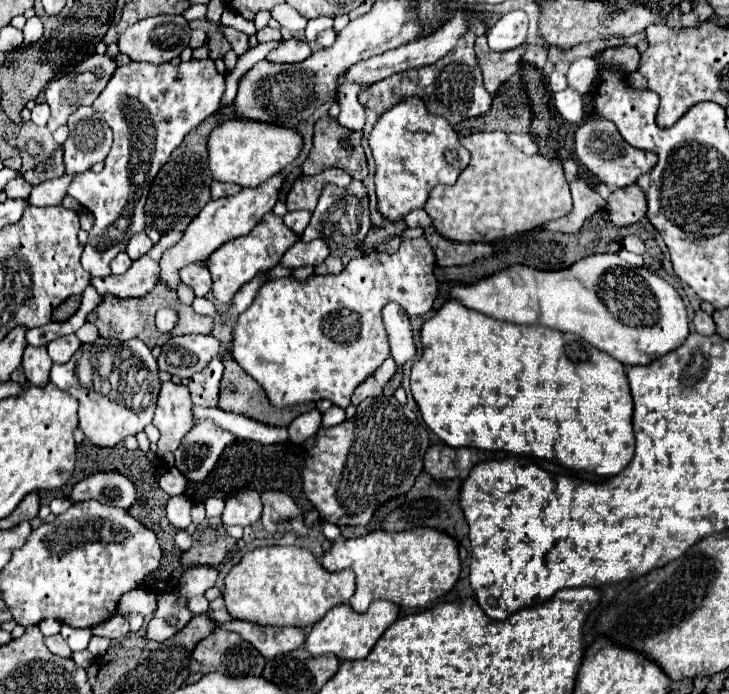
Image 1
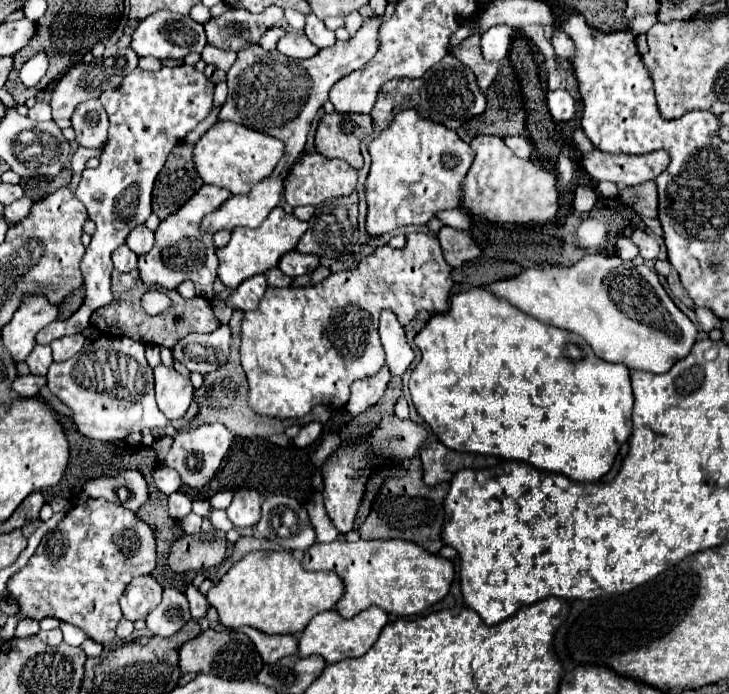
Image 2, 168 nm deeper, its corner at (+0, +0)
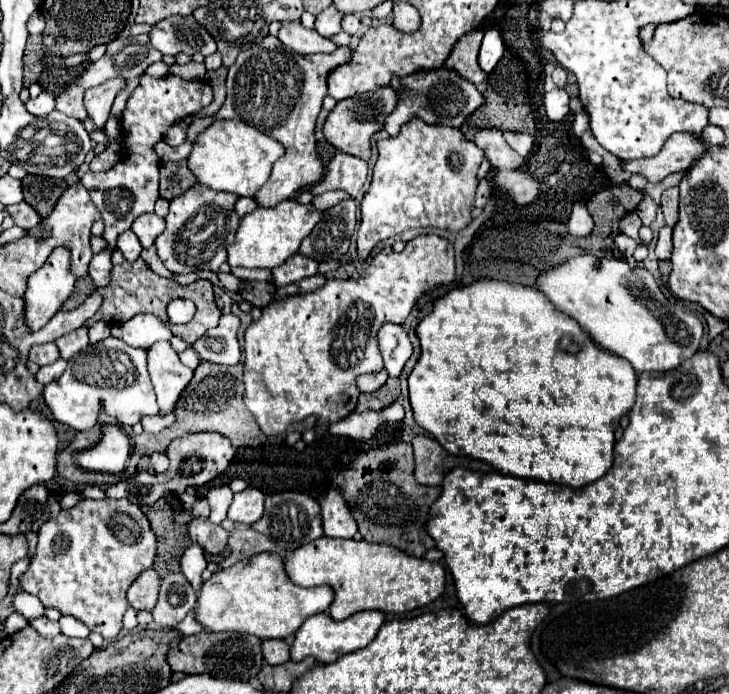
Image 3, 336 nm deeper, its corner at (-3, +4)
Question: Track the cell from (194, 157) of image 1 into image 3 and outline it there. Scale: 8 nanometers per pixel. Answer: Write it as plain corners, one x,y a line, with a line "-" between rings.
187,160
161,162
161,186
159,186
159,194
165,200
173,200
175,196
183,194
185,190
189,190
195,184
197,184
197,178
193,176
193,172
189,172

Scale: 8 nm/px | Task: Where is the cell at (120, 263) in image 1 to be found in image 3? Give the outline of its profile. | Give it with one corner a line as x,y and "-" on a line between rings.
127,230
127,232
123,232
123,234
119,236
117,248
119,248
119,252
125,256
125,260
129,260
129,262
137,260
139,254
141,254
141,250
143,250
141,244
139,244
139,240
137,240
137,236
135,236
131,230

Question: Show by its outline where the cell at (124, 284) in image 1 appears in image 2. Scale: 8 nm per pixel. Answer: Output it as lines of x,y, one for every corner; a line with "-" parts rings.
204,184
182,208
178,208
178,212
164,218
156,228
154,248
138,258
138,270
142,280
146,280
146,284
160,284
166,288
176,288
180,282
192,280
196,286
196,294
202,294
212,300
212,282
216,278
218,256
212,234
202,230
202,220
206,214
218,210
230,196
232,194
226,192
226,188

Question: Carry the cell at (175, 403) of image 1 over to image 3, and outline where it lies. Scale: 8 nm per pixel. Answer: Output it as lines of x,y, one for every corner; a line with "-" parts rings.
157,342
149,348
147,368
157,394
157,404
163,412
173,412
181,392
193,378
193,370
183,366
169,342

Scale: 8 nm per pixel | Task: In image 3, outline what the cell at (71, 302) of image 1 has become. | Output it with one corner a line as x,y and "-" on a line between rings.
81,278
81,280
77,280
75,292
67,298
67,302
63,304
63,310
73,310
73,308
77,308
91,292
93,292
93,282
91,282
91,278

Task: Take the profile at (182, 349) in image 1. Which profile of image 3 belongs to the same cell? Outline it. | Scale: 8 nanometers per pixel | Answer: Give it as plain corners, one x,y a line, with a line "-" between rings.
225,314
221,316
219,326
211,330
211,334
201,336
201,340
193,344
193,350
205,362
221,366
237,366
241,358
237,328
239,328
239,318
235,314

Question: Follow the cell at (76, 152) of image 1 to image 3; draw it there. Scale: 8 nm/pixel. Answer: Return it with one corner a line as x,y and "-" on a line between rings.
113,78
85,92
85,110
99,130
105,126
115,94
123,88
123,84
125,84
123,78

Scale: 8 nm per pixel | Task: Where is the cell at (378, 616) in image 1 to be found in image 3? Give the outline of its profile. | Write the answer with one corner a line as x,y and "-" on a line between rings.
377,610
357,612
357,614
349,616
343,622
333,620
327,612
313,614
311,618
307,618
303,622
303,626
295,634
295,642
291,646
291,660
299,662
299,660
303,660
307,656
313,656
317,662
323,662
323,664
335,662
339,656
355,652
355,650
365,648
367,644
371,644
375,640
375,636
377,636
383,622
385,622
385,614
377,612

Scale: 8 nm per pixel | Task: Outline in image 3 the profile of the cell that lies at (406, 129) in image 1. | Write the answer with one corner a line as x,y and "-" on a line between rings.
409,120
401,126
401,132
387,140
377,140
379,158
373,168
371,186
361,202
361,224
357,232
357,252
359,260
365,260
373,246
381,240
387,240
395,234
401,234
407,228
449,228
461,230
471,222
471,202
477,190
477,170
483,162
483,150
475,146
475,142
465,140
465,136
457,128
449,126
431,126
423,120

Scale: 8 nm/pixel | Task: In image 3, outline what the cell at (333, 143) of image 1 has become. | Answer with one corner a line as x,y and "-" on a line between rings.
379,88
377,92
361,94
361,96
337,102
337,106
331,110
331,114
327,116
325,126
323,126
325,140
333,148
343,150
345,154
369,160
369,156
371,156
369,136
383,128
383,120
385,120
385,116
389,116
393,112
395,104
397,104
397,94
393,88

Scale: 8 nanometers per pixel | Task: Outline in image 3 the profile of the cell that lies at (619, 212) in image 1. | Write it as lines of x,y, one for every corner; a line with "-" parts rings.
669,188
663,192
663,214
667,226
673,226
677,222
677,208
679,208
679,188

